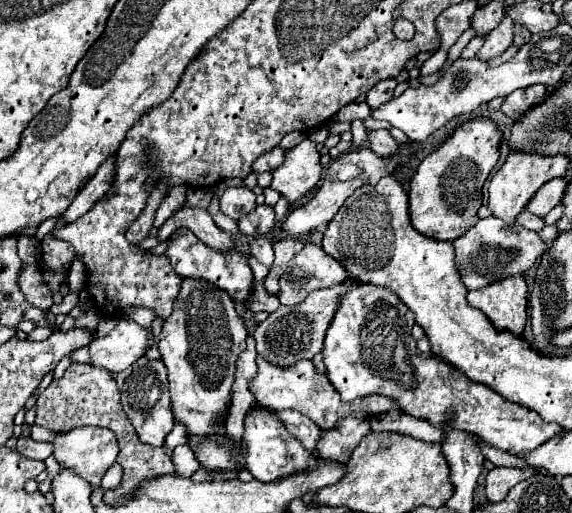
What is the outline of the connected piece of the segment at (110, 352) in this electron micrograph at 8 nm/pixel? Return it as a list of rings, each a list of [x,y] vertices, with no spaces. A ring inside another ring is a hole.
[[[119,320],[119,324],[105,336],[89,344],[91,364],[107,368],[109,372],[123,372],[131,362],[141,358],[147,348],[147,332],[133,320]]]

